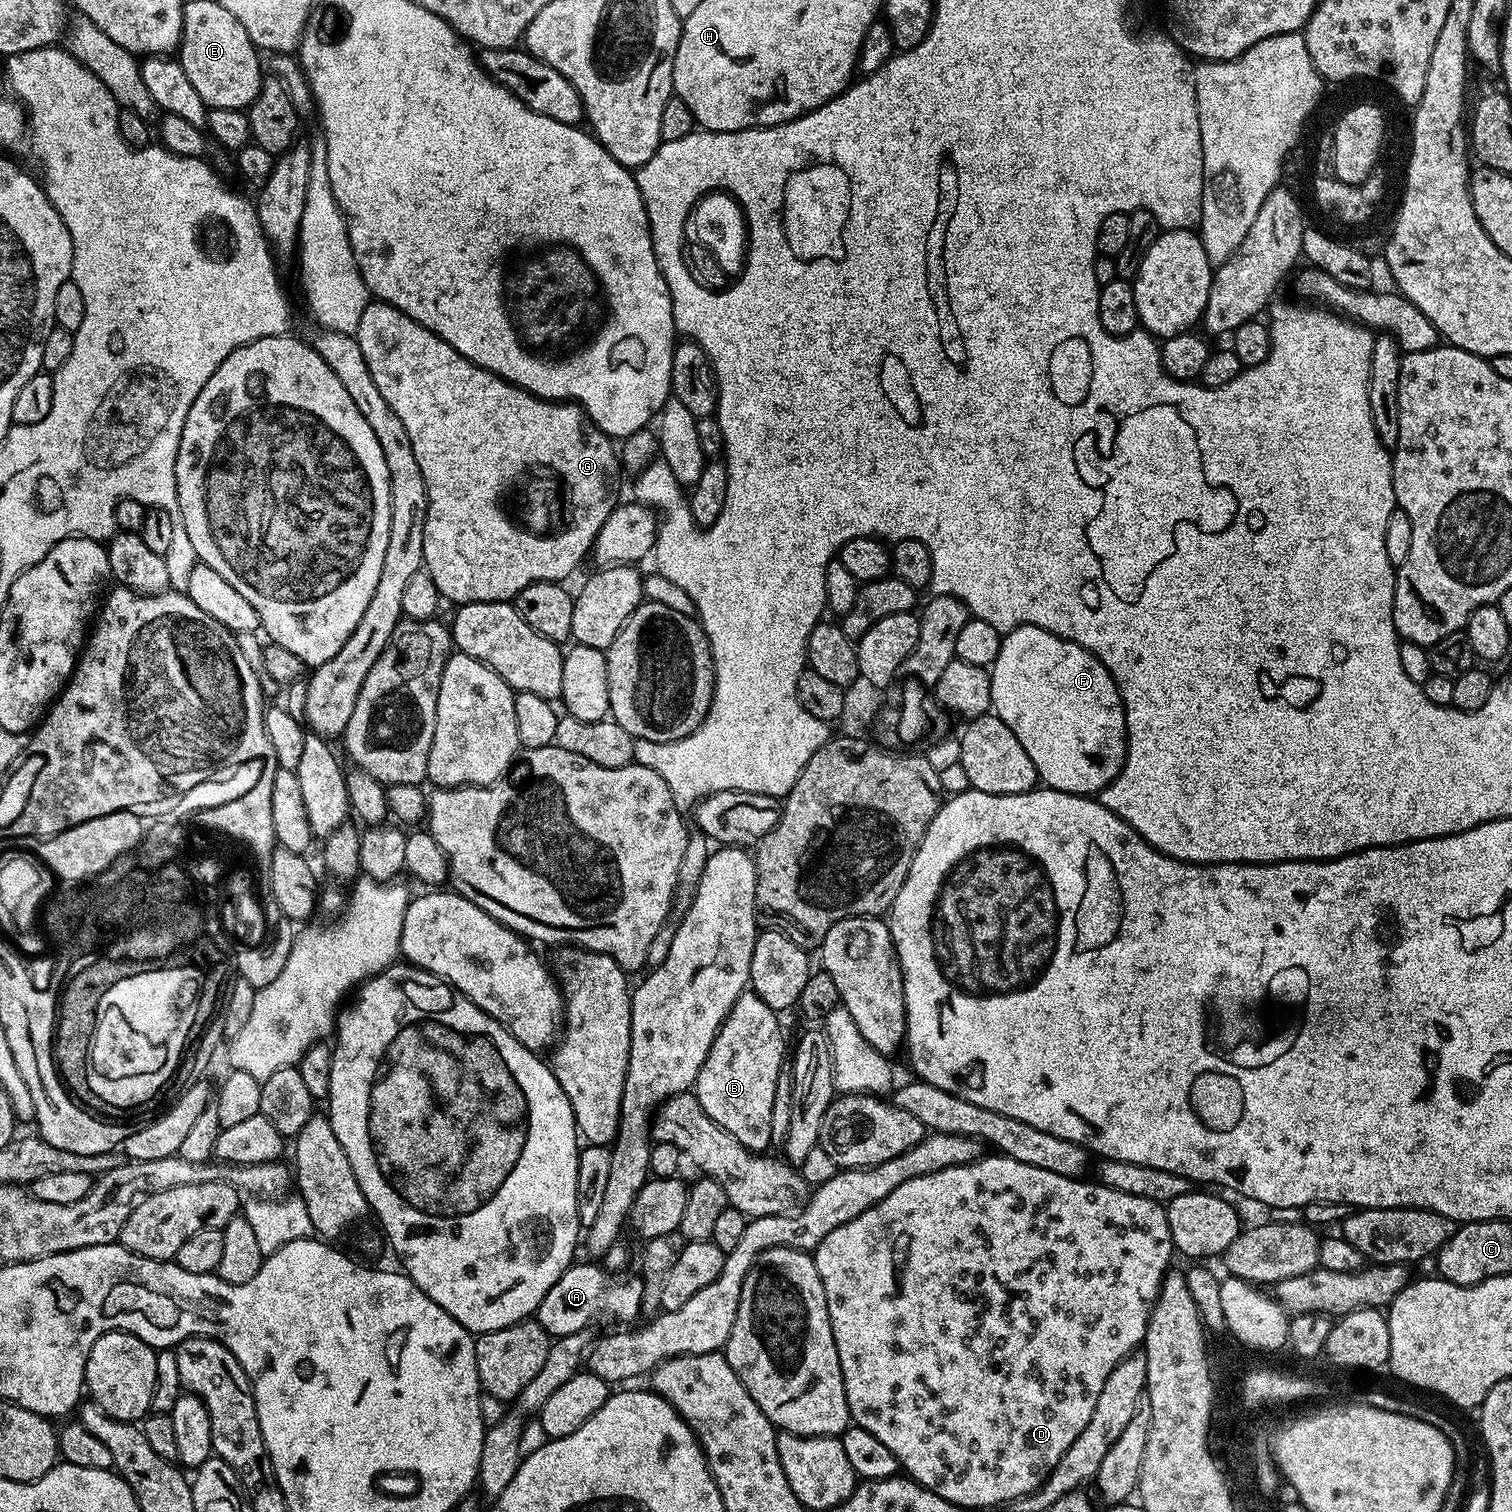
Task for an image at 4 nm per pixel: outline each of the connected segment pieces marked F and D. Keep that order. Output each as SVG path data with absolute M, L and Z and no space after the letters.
M1024 624L1020 628L1015 628L1013 632L1007 633L1001 639L998 658L990 665L990 671L992 674L991 711L998 718L1002 718L1002 722L1006 722L1006 726L1010 726L1010 730L1014 730L1014 738L1018 738L1018 742L1022 742L1022 747L1025 748L1030 762L1034 762L1034 770L1041 785L1059 792L1073 792L1075 796L1087 796L1098 794L1107 787L1113 778L1119 776L1120 771L1124 769L1124 759L1128 753L1128 727L1124 717L1124 703L1120 700L1120 691L1110 674L1110 670L1106 670L1106 666L1102 666L1099 658L1074 642L1058 638L1038 626Z
M984 1154L973 1164L963 1168L947 1168L938 1170L934 1174L926 1174L922 1178L910 1178L910 1182L902 1182L898 1190L886 1194L882 1202L878 1202L870 1210L858 1214L850 1222L838 1226L838 1230L830 1230L826 1238L814 1249L814 1259L818 1278L822 1278L822 1286L826 1290L826 1306L830 1314L830 1326L834 1334L834 1342L838 1350L838 1358L842 1366L842 1378L846 1390L846 1402L848 1403L848 1415L851 1423L857 1428L870 1430L882 1446L888 1447L890 1454L898 1458L901 1469L916 1483L928 1488L938 1498L946 1498L946 1502L954 1502L965 1510L972 1508L992 1508L995 1504L1008 1504L1028 1496L1035 1488L1043 1484L1046 1477L1058 1466L1062 1454L1074 1446L1074 1438L1086 1430L1086 1422L1090 1422L1090 1414L1094 1414L1094 1406L1098 1403L1098 1394L1106 1378L1110 1378L1110 1370L1118 1366L1127 1356L1131 1356L1144 1343L1144 1335L1148 1329L1148 1319L1156 1299L1160 1293L1160 1287L1164 1281L1164 1275L1170 1271L1168 1264L1174 1257L1172 1235L1170 1234L1170 1222L1165 1205L1154 1202L1150 1198L1134 1198L1134 1194L1122 1194L1122 1190L1110 1190L1106 1185L1099 1182L1087 1184L1087 1179L1063 1176L1062 1174L1050 1174L1050 1170L1038 1170L1038 1166L1026 1166L1026 1162L1018 1162L1009 1156L999 1154Z

